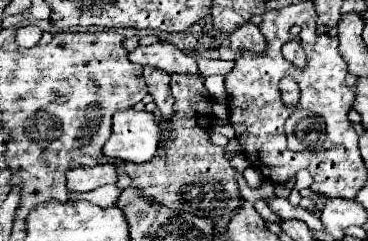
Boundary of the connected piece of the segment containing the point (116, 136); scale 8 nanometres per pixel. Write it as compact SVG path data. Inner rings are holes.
M126 109L114 115L112 135L102 153L120 161L146 163L158 151L160 127L152 113Z

